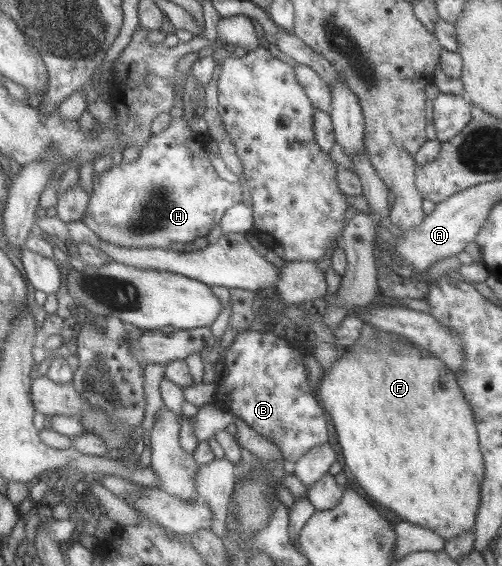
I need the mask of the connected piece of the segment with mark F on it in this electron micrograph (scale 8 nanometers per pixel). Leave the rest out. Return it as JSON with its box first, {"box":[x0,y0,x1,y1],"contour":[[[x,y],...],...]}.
{"box":[318,324,484,542],"contour":[[[364,324],[356,343],[342,349],[330,369],[322,375],[318,388],[318,398],[322,402],[322,409],[330,415],[332,423],[334,423],[338,443],[342,448],[342,456],[344,456],[344,466],[356,478],[361,493],[369,500],[372,498],[374,502],[390,508],[390,511],[396,514],[400,520],[428,528],[438,533],[446,542],[446,540],[462,532],[473,529],[474,526],[479,504],[479,489],[482,484],[482,477],[484,477],[484,466],[482,466],[484,462],[482,462],[479,442],[476,440],[476,426],[472,410],[470,410],[470,406],[466,403],[460,388],[457,386],[453,372],[446,369],[444,364],[434,355],[428,353],[426,349],[412,343],[404,343],[404,341],[400,341],[400,344],[402,344],[402,347],[398,347],[398,349],[392,349],[390,345],[380,345],[374,329],[370,325]]]}

